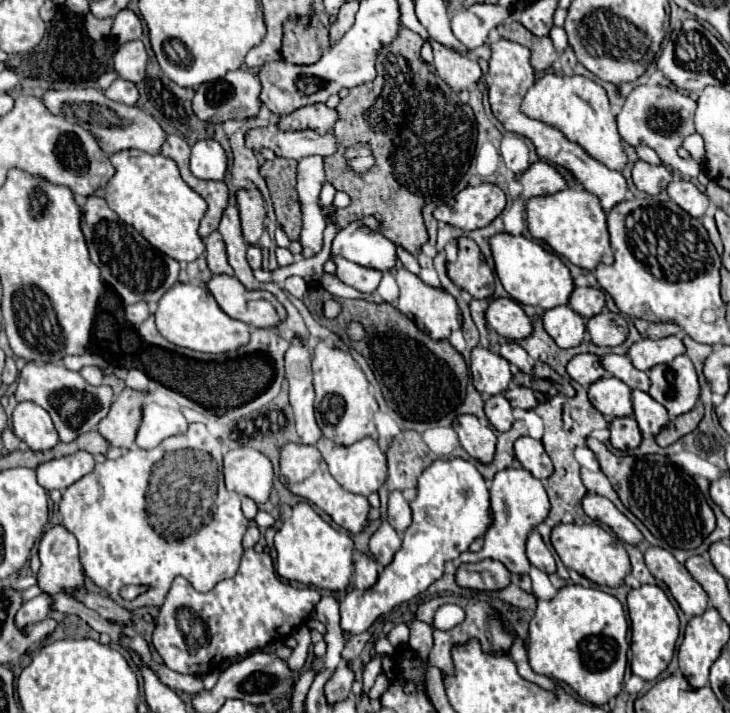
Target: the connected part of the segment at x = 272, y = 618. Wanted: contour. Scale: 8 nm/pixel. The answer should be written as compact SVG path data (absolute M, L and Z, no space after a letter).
M249 548L243 554L237 574L221 580L211 592L201 594L183 576L177 576L157 616L153 644L171 670L203 676L223 660L243 658L277 638L291 636L293 630L311 618L313 606L319 600L321 594L317 590L295 588L283 582L275 574L269 554L257 554Z

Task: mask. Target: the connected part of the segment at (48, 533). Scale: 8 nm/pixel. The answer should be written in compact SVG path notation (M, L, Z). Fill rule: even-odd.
M63 524L45 530L39 542L41 568L37 572L37 586L47 594L59 594L65 588L83 586L83 570L75 536Z

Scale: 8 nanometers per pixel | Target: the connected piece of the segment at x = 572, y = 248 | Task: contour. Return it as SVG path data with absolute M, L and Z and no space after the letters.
M565 188L551 196L531 198L527 202L527 224L535 240L545 242L555 254L583 270L595 270L597 264L613 264L605 212L599 198L583 188Z

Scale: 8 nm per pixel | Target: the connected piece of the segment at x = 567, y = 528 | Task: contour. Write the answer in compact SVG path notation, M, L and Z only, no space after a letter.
M559 524L551 534L551 544L569 570L583 574L599 586L617 588L631 572L631 562L623 544L597 524Z

